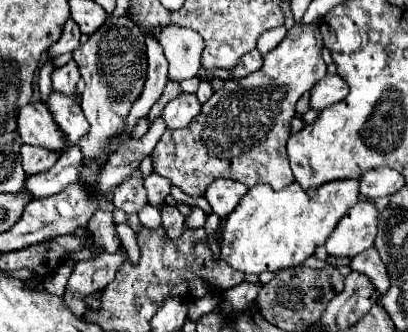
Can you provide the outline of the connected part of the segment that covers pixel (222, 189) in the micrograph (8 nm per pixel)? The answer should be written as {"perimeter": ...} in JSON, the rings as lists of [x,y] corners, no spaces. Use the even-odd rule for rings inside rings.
{"perimeter":[[[213,179],[213,183],[207,187],[205,191],[205,199],[209,201],[211,209],[219,215],[219,217],[227,217],[229,213],[233,213],[233,209],[239,205],[239,201],[243,199],[243,195],[249,189],[237,181],[229,181],[229,179]]]}

